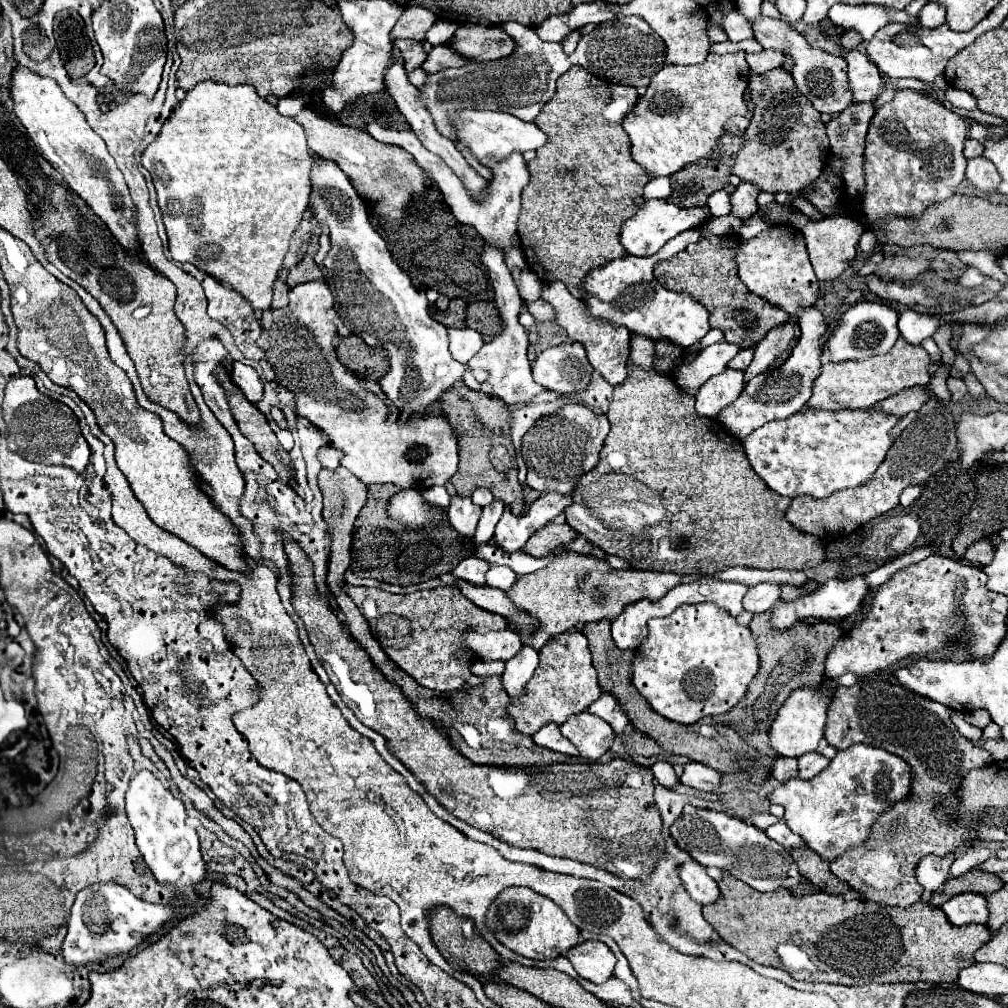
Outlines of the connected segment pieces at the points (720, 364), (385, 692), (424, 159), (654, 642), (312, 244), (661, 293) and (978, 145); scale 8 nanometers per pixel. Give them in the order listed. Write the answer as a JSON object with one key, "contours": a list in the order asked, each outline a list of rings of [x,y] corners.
{"contours":[[[[717,342],[711,344],[695,354],[689,364],[683,364],[675,374],[673,380],[683,390],[695,390],[705,384],[711,376],[721,374],[727,368],[727,362],[739,352],[741,348],[731,342]]],[[[281,532],[281,536],[289,560],[289,570],[293,574],[291,576],[293,608],[297,616],[303,620],[309,634],[309,642],[313,644],[315,654],[321,666],[327,670],[339,696],[365,726],[377,730],[387,740],[387,748],[391,750],[391,754],[395,754],[395,758],[399,758],[417,776],[417,780],[427,788],[427,792],[441,806],[445,806],[447,812],[517,848],[533,848],[551,856],[571,858],[583,864],[603,868],[621,878],[643,880],[651,874],[657,858],[663,852],[663,836],[661,836],[661,816],[653,802],[655,786],[649,768],[627,764],[621,758],[615,758],[609,764],[599,764],[599,762],[539,764],[527,768],[473,764],[469,758],[463,758],[463,754],[459,754],[451,746],[447,732],[443,728],[437,728],[435,722],[431,722],[429,718],[417,714],[413,702],[405,698],[403,690],[399,690],[395,682],[387,680],[385,674],[373,666],[369,654],[355,638],[351,638],[349,630],[339,620],[339,614],[329,604],[323,604],[325,600],[317,592],[315,578],[313,578],[313,564],[307,558],[305,550],[295,540],[289,540],[285,532]]],[[[371,122],[371,124],[369,124],[369,134],[371,134],[375,140],[379,140],[379,142],[397,144],[397,146],[405,148],[409,154],[413,154],[415,162],[417,162],[417,164],[433,178],[433,182],[439,186],[439,190],[441,190],[441,194],[443,194],[443,198],[445,198],[445,204],[451,208],[451,212],[455,214],[455,218],[459,218],[459,222],[463,222],[463,224],[473,226],[473,228],[479,232],[479,236],[483,236],[485,240],[495,242],[497,246],[501,246],[501,248],[505,250],[505,262],[507,262],[509,270],[513,270],[513,268],[519,268],[519,270],[527,268],[527,262],[525,262],[523,252],[521,252],[519,248],[511,246],[511,238],[513,238],[513,234],[517,232],[517,216],[519,216],[519,208],[521,208],[521,190],[523,190],[523,186],[529,182],[527,164],[525,164],[525,160],[523,160],[521,154],[515,152],[515,154],[511,154],[507,160],[501,160],[501,162],[489,162],[489,160],[483,162],[483,166],[487,166],[487,168],[493,172],[493,180],[491,180],[489,186],[487,186],[487,198],[485,198],[481,204],[477,204],[477,202],[473,202],[473,200],[467,196],[463,184],[461,184],[459,178],[451,172],[451,168],[449,168],[445,162],[441,162],[435,154],[431,154],[431,152],[419,142],[419,138],[417,138],[411,130],[409,130],[409,132],[385,130],[381,124],[373,124],[373,122]]],[[[683,604],[665,618],[649,620],[649,636],[635,650],[631,664],[631,682],[649,702],[649,706],[667,720],[695,724],[705,716],[729,712],[747,692],[747,684],[759,670],[755,640],[747,626],[739,626],[733,616],[713,604]]],[[[309,240],[309,248],[305,252],[305,258],[301,264],[293,266],[287,274],[287,284],[293,288],[301,282],[311,282],[311,280],[323,280],[323,272],[315,266],[315,252],[319,250],[319,240]]],[[[733,214],[721,216],[721,218],[711,218],[705,226],[695,228],[695,230],[685,230],[683,234],[677,234],[674,238],[666,242],[665,246],[651,258],[637,258],[637,256],[623,256],[623,258],[615,258],[595,270],[591,270],[585,280],[581,282],[581,290],[585,292],[583,296],[583,304],[585,310],[591,318],[599,318],[605,322],[611,322],[615,328],[623,326],[629,332],[635,334],[643,334],[651,340],[669,340],[677,346],[689,348],[693,344],[697,344],[711,328],[709,328],[709,320],[707,320],[707,310],[691,296],[687,294],[677,294],[677,292],[669,292],[665,290],[657,278],[653,276],[653,266],[659,260],[671,258],[678,252],[683,250],[683,246],[687,248],[691,242],[699,242],[701,238],[709,238],[709,236],[723,236],[723,234],[735,234],[741,230],[743,218],[737,218]]],[[[969,138],[965,142],[965,150],[963,150],[965,158],[975,158],[975,156],[981,156],[983,154],[983,142],[975,142],[973,138]]]]}

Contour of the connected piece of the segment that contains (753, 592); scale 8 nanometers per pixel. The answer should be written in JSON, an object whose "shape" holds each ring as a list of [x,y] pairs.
{"shape":[[[757,584],[751,586],[749,592],[743,598],[743,608],[757,614],[757,612],[767,612],[775,600],[779,598],[779,586],[777,584]]]}

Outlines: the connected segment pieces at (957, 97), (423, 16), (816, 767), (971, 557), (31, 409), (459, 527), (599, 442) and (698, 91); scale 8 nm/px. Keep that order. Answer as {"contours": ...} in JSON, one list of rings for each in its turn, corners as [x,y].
{"contours":[[[[947,88],[945,98],[947,98],[953,106],[959,106],[959,108],[965,108],[965,110],[975,110],[975,108],[977,108],[977,100],[971,98],[971,94],[961,92],[961,90],[955,90],[955,88]]],[[[407,6],[401,14],[401,18],[397,20],[397,24],[393,26],[391,34],[393,38],[415,38],[415,40],[423,40],[425,32],[433,26],[433,22],[437,20],[437,16],[423,8],[423,6]]],[[[809,752],[809,754],[803,754],[799,758],[799,778],[801,780],[809,780],[813,776],[817,776],[821,770],[825,770],[829,766],[831,760],[827,760],[825,756],[817,754],[817,752]]],[[[983,538],[983,540],[979,540],[979,542],[975,542],[973,546],[967,548],[965,558],[967,558],[969,562],[973,562],[973,564],[985,566],[985,564],[989,564],[989,562],[993,560],[993,546],[989,544],[987,538]]],[[[31,376],[13,378],[7,384],[3,400],[3,418],[7,424],[9,448],[23,458],[29,458],[31,462],[71,466],[75,472],[81,474],[91,460],[91,446],[81,434],[81,426],[73,410],[67,404],[41,394]]],[[[463,496],[451,498],[451,504],[447,508],[449,524],[465,538],[465,542],[473,542],[473,534],[475,534],[475,526],[479,522],[481,510],[483,508],[473,504],[471,498],[463,498]]],[[[565,404],[555,414],[541,416],[521,440],[521,454],[527,464],[527,484],[541,494],[571,494],[579,478],[597,466],[609,426],[605,414],[595,414],[591,408],[579,404]]],[[[745,52],[725,56],[709,54],[701,64],[661,68],[623,120],[623,128],[631,138],[633,160],[653,180],[671,176],[683,166],[711,156],[717,140],[723,136],[727,118],[747,114],[743,100],[747,84],[749,66],[745,62]]]]}

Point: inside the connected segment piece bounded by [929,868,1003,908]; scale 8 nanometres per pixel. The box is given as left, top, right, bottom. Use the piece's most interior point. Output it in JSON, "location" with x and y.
{"location":[976,881]}

